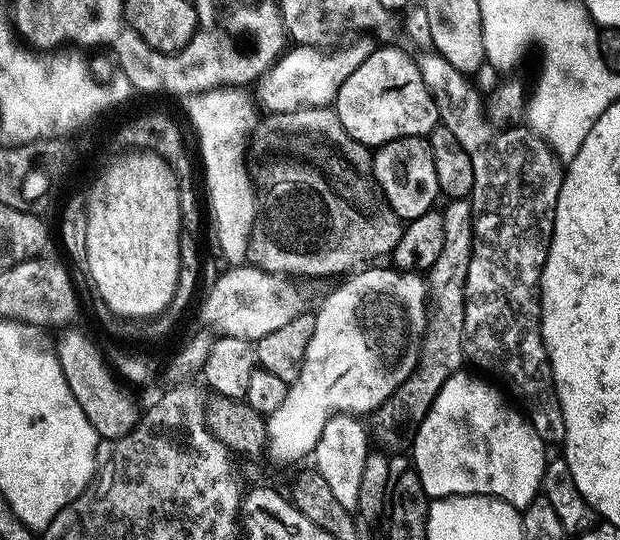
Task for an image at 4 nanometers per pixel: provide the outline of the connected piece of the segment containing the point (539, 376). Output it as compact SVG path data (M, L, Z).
M429 51L422 58L417 58L417 69L421 73L423 83L430 89L431 96L434 97L434 103L438 108L438 119L440 124L448 127L448 131L452 131L452 135L456 135L456 139L460 139L460 147L464 147L464 151L468 151L474 159L474 190L470 192L469 203L474 208L474 246L472 247L472 259L468 263L468 279L466 280L466 306L464 307L464 339L462 346L466 352L465 360L470 361L475 365L475 370L481 371L483 374L489 375L491 378L499 377L503 381L505 392L520 406L521 412L525 413L530 418L532 427L536 431L536 435L540 435L540 439L545 441L547 446L561 446L564 442L564 415L562 408L558 402L556 395L556 387L554 386L554 376L552 375L552 367L550 360L546 354L544 347L544 339L542 338L542 303L538 288L540 287L540 279L544 271L544 263L548 259L548 251L550 250L550 240L554 234L554 220L556 219L556 199L560 199L560 187L564 176L564 165L557 153L546 144L545 141L537 136L530 135L526 141L526 146L523 147L522 153L510 153L506 157L506 161L501 161L494 153L482 153L482 149L486 149L490 145L490 130L492 125L487 120L487 114L484 112L484 97L474 90L474 85L469 76L461 73L435 51Z

